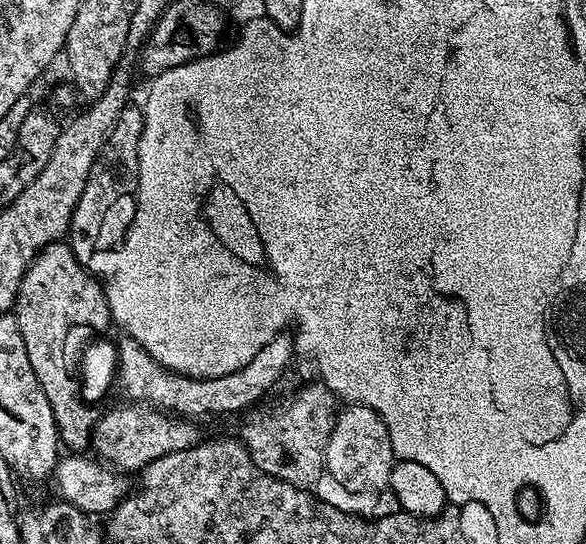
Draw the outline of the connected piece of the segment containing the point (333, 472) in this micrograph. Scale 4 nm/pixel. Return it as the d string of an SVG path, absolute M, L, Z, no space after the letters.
M354 403L337 414L326 451L325 472L329 480L331 477L346 493L370 493L382 489L384 491L389 486L395 462L394 448L391 445L387 425L372 407Z

